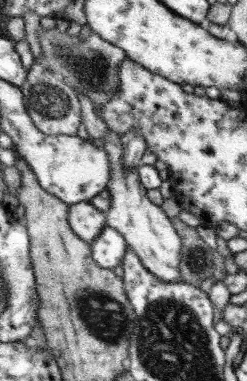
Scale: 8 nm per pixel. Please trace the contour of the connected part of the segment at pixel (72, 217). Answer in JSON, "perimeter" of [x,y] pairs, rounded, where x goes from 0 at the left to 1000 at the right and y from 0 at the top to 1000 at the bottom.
{"perimeter":[[[360,528],[283,538],[271,551],[271,580],[291,609],[356,640],[405,609],[421,577],[409,554],[389,551]]]}

